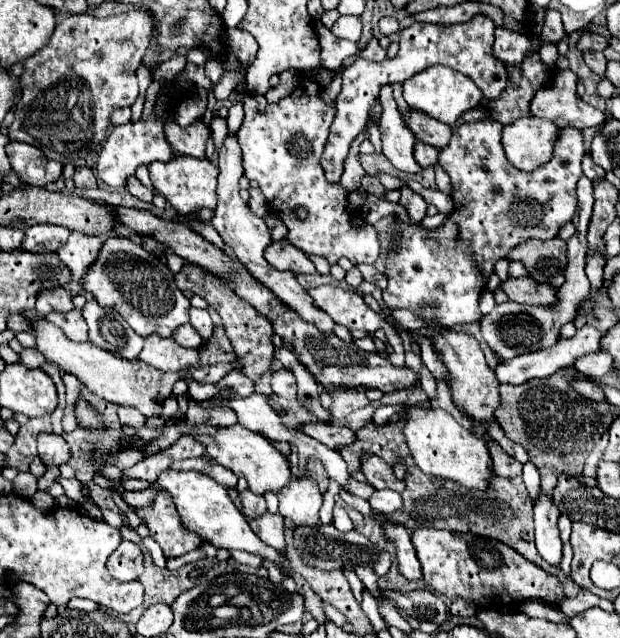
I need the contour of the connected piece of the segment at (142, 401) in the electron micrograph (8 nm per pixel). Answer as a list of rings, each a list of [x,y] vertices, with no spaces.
[[[29,316],[29,318],[33,322],[35,334],[37,334],[37,348],[51,364],[59,366],[61,370],[65,370],[69,374],[75,374],[83,386],[87,386],[93,394],[101,396],[103,400],[109,400],[119,406],[133,406],[147,418],[159,416],[161,408],[163,408],[163,400],[169,396],[169,390],[173,388],[173,384],[177,380],[189,376],[187,370],[161,372],[153,366],[147,366],[141,360],[127,362],[107,350],[97,348],[91,342],[73,342],[73,340],[65,338],[65,334],[61,334],[61,328],[45,322],[43,316]]]

